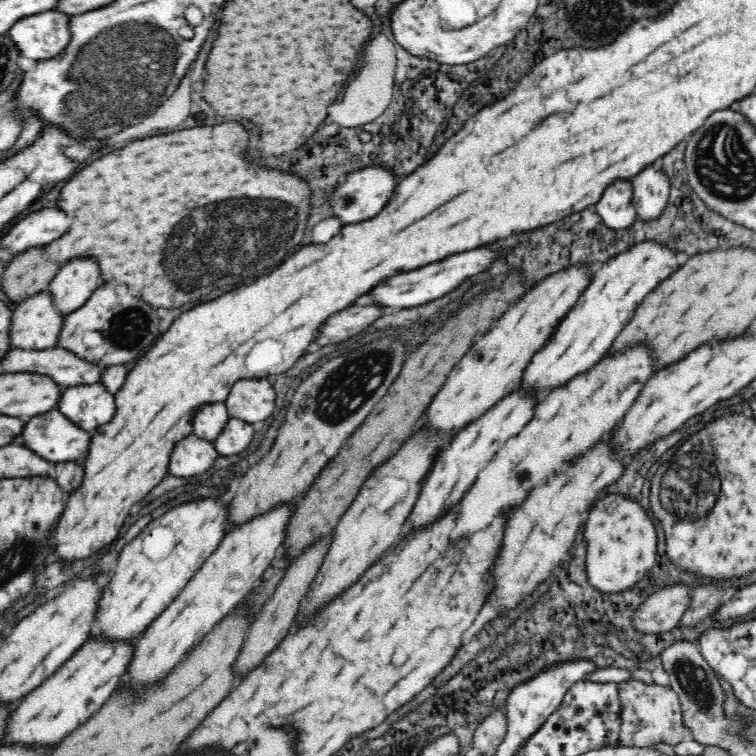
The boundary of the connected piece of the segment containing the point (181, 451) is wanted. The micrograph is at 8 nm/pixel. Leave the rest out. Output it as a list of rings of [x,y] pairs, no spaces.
[[[194,433],[179,440],[171,454],[169,474],[182,478],[208,471],[220,457],[212,442]]]

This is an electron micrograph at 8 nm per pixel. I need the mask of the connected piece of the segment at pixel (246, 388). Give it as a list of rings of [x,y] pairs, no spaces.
[[[240,379],[224,404],[231,418],[247,423],[262,422],[274,416],[276,391],[268,379]]]

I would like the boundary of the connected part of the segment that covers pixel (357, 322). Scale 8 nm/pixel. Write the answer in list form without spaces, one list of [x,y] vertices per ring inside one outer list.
[[[374,304],[346,307],[343,311],[333,314],[330,320],[326,320],[326,324],[322,324],[316,336],[316,344],[326,346],[326,344],[348,340],[350,336],[353,337],[368,324],[372,324],[378,316],[382,316],[382,308]]]

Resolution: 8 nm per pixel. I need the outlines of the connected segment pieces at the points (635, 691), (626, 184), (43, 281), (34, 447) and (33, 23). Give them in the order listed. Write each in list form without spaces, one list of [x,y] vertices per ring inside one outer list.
[[[629,679],[617,684],[621,704],[621,729],[619,740],[628,747],[649,747],[664,741],[664,744],[676,745],[684,740],[682,709],[679,696],[670,687],[656,683],[644,683]]]
[[[630,180],[610,183],[595,206],[603,223],[614,230],[628,228],[637,219]]]
[[[30,248],[5,264],[2,275],[3,291],[11,307],[38,292],[47,291],[60,264],[50,264],[40,256],[40,250]]]
[[[58,408],[30,418],[22,430],[22,444],[50,462],[72,460],[83,464],[90,441],[89,432],[66,418]]]
[[[55,9],[42,11],[15,22],[6,33],[15,42],[21,56],[36,61],[48,60],[59,55],[70,42],[69,20],[71,18],[72,16]]]

